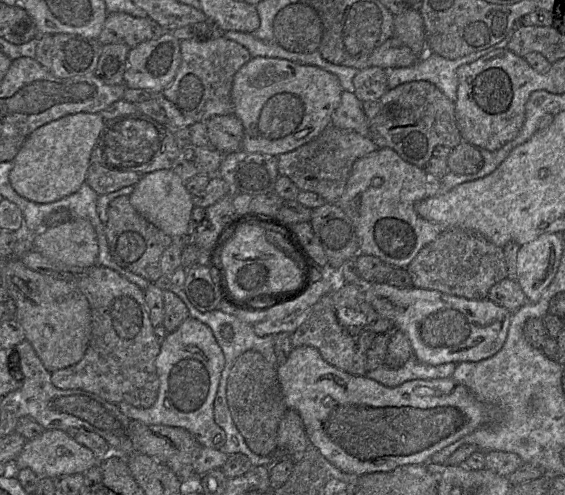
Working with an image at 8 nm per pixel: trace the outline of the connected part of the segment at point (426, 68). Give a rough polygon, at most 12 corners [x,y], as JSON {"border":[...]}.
{"border":[[493,51],[457,59],[427,52],[409,67],[388,67],[388,89],[412,81],[434,84],[457,100],[457,69]]}

